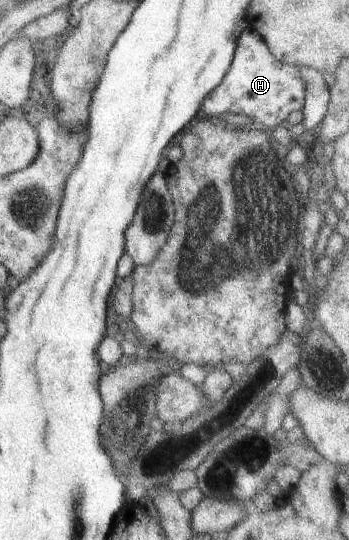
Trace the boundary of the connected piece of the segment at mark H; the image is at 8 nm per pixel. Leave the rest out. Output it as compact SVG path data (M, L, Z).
M247 25L237 38L237 47L226 76L202 103L205 114L242 114L262 124L267 131L304 108L306 85L298 65L289 65L279 60L267 48L262 35Z

